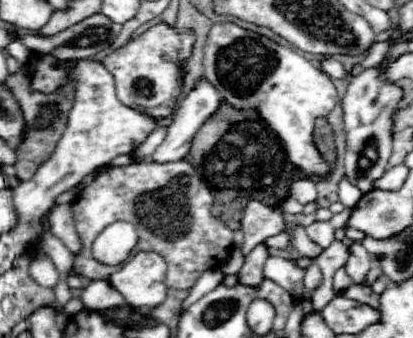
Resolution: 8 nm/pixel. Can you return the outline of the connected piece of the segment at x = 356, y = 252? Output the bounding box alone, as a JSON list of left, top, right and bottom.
[346,243,374,283]

